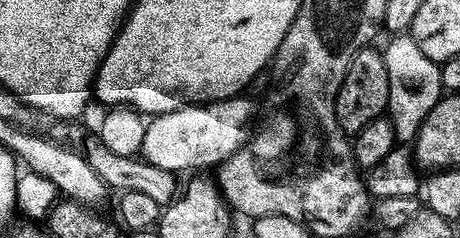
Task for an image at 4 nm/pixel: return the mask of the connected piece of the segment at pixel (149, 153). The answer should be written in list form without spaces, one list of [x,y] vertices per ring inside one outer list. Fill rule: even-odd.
[[[241,94],[231,96],[228,100],[214,100],[209,105],[189,104],[173,112],[151,117],[147,121],[148,129],[144,139],[142,159],[154,166],[162,166],[162,170],[170,170],[177,174],[183,174],[183,172],[192,174],[197,170],[208,170],[204,168],[215,169],[230,154],[238,151],[250,135],[248,123],[252,120],[252,104],[246,97],[247,95]]]

